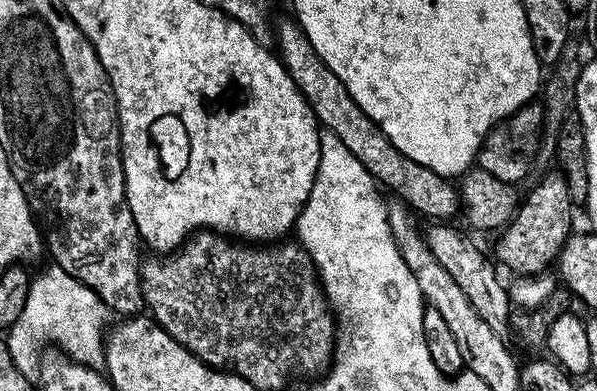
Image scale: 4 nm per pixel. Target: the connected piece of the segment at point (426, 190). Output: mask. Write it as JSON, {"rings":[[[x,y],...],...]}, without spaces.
{"rings":[[[290,21],[279,25],[276,51],[286,72],[290,74],[292,81],[314,110],[315,119],[325,130],[327,127],[330,130],[327,132],[333,138],[340,140],[359,163],[363,163],[369,169],[383,188],[386,186],[398,191],[399,197],[407,203],[403,204],[419,216],[422,214],[430,219],[446,219],[449,215],[459,214],[460,198],[455,184],[441,179],[430,168],[433,166],[410,159],[403,151],[396,149],[394,142],[379,129],[378,124],[364,114],[360,105],[356,105],[356,101],[350,96],[340,77],[336,77],[332,69],[328,69],[328,65],[318,56],[316,49],[310,44],[297,22]]]}

